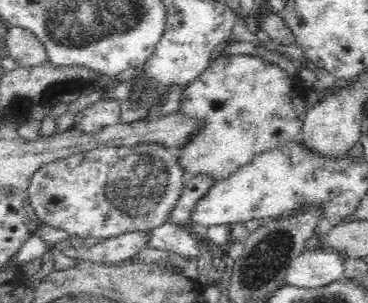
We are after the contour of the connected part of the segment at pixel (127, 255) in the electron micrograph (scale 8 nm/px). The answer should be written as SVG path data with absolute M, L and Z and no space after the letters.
M150 231L122 234L118 238L106 238L100 240L98 244L80 250L80 259L105 265L120 263L132 259L138 252L148 248L148 242L150 242Z

